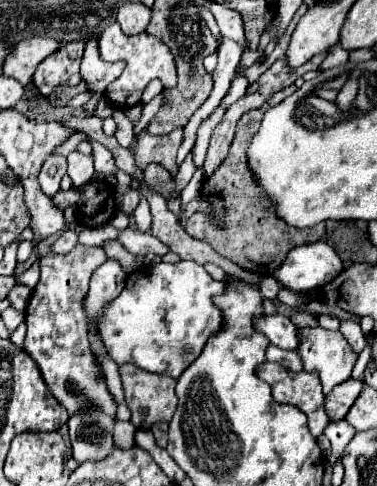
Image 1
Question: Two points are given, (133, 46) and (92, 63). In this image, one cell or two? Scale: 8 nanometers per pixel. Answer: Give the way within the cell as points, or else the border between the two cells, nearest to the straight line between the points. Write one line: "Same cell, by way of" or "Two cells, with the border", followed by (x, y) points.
Two cells, with the border (96, 37), (99, 55), (105, 61), (126, 63), (125, 70), (121, 73), (121, 76), (117, 77), (106, 88), (105, 96)

